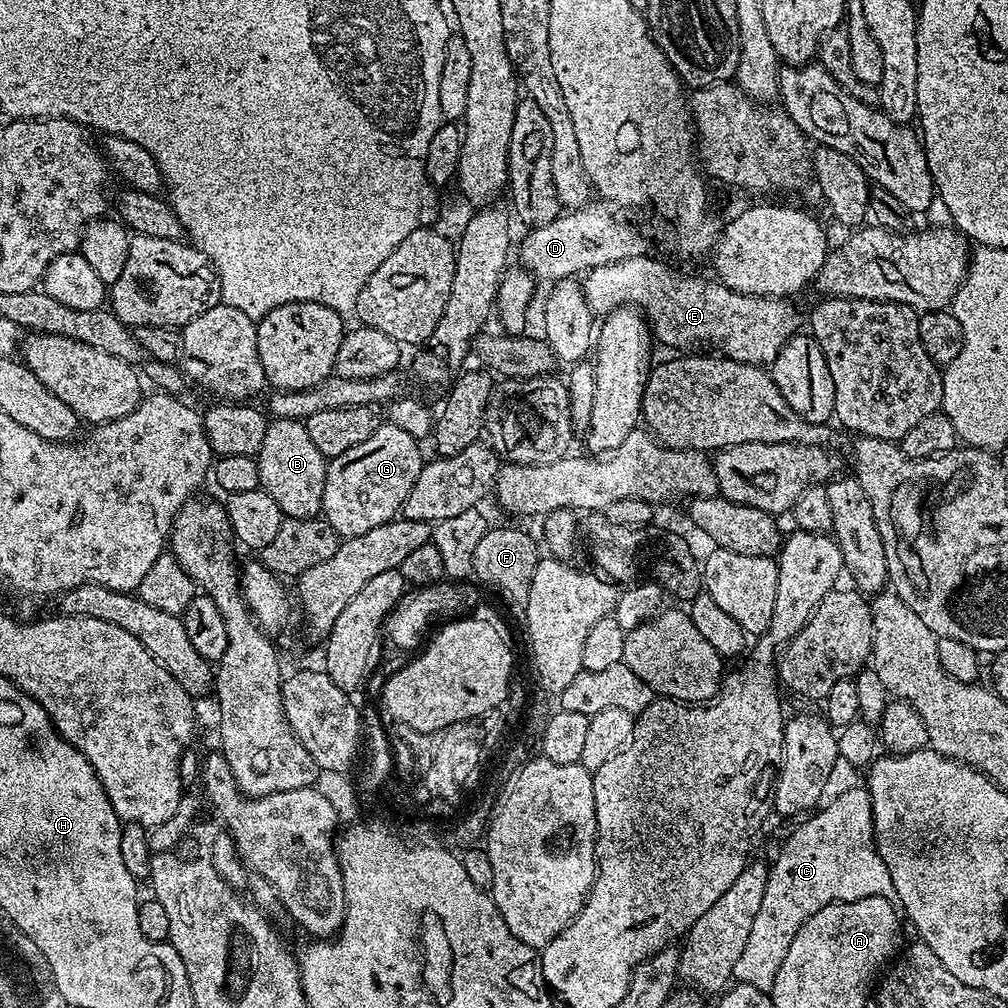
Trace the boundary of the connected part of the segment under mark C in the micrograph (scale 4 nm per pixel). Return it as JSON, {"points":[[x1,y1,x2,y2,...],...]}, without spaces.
{"points":[[867,787,848,788,826,804,799,821,798,830,794,831,788,840,783,841,781,848,784,849,777,854,776,861,771,861,766,895,762,897,762,906,754,917,754,930,750,930,750,938,746,938,746,946,732,971,733,977,741,984,749,984,758,990,771,993,774,978,778,978,778,969,790,950,790,942,794,942,794,934,798,934,798,930,802,930,802,926,810,917,818,914,818,910,831,904,858,902,858,898,875,896,886,898,886,902,894,905,900,903,898,890,894,890,894,882,890,882,890,870,886,862,882,862,880,851,876,849,872,826,872,799]]}

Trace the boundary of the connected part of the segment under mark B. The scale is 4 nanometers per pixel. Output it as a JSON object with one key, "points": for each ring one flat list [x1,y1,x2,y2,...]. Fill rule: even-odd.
{"points":[[273,419,266,430,266,438,262,438,262,446,255,457,255,462,260,475,260,487,266,494,270,494,270,498,274,498,274,502,278,502,285,517,311,520,321,515,322,490,326,490,328,460,322,454,322,450,318,450,318,446,314,446,305,421]]}

